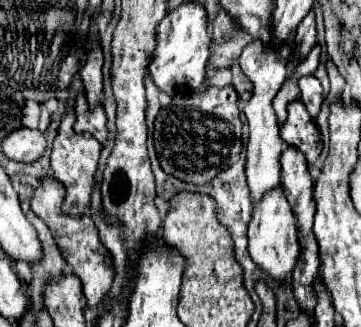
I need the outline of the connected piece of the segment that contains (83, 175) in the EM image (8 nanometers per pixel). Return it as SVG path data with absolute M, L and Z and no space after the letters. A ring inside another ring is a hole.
M67 109L61 115L61 125L59 125L57 137L53 141L51 167L55 171L55 179L61 181L67 191L61 211L65 211L69 215L85 215L85 213L89 213L89 201L91 201L91 191L95 185L95 171L97 171L101 143L91 133L75 133L73 123L75 123L75 113L73 113L73 109Z

